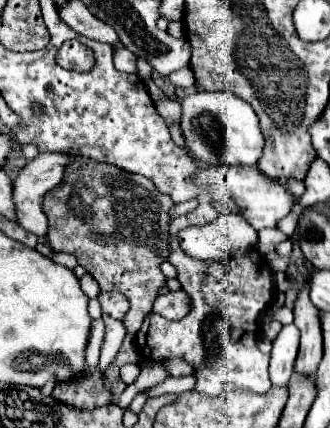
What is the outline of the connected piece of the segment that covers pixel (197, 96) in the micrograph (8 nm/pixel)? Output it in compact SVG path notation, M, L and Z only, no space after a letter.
M205 92L187 94L181 98L181 132L187 142L189 154L203 164L219 166L253 166L261 158L263 136L259 130L259 120L253 108L239 96L231 92Z

